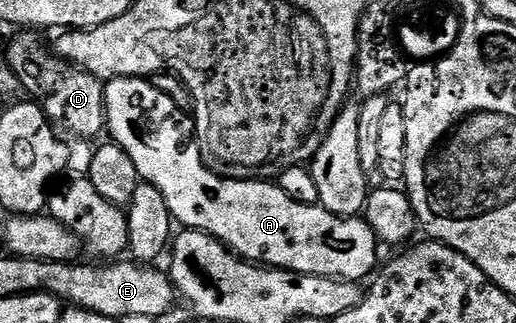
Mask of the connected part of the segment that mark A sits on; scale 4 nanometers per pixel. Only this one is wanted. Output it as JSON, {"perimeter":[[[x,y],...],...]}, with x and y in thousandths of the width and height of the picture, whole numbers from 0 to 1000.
{"perimeter":[[[279,235],[267,241],[211,241],[202,254],[202,359],[205,368],[205,402],[207,412],[217,412],[217,421],[213,421],[215,437],[236,455],[244,477],[252,483],[254,495],[258,495],[260,517],[266,523],[269,548],[283,557],[287,570],[297,573],[308,594],[314,594],[314,607],[318,607],[322,619],[322,641],[326,641],[335,678],[339,678],[351,703],[399,718],[411,737],[421,737],[424,749],[432,749],[442,771],[465,789],[467,799],[477,799],[484,811],[510,817],[514,824],[531,824],[539,836],[568,836],[579,848],[609,848],[612,854],[632,854],[634,861],[663,861],[671,873],[698,873],[727,830],[733,740],[727,718],[713,700],[703,672],[663,675],[630,650],[620,632],[597,635],[593,628],[581,628],[578,619],[566,616],[541,570],[527,567],[525,576],[525,560],[519,557],[438,551],[430,539],[421,539],[417,523],[407,520],[403,505],[397,502],[395,486],[388,480],[388,446],[380,437],[378,368],[372,368],[366,356],[362,362],[349,341],[341,344],[339,310],[310,269],[291,254],[297,251],[291,251]]]}

